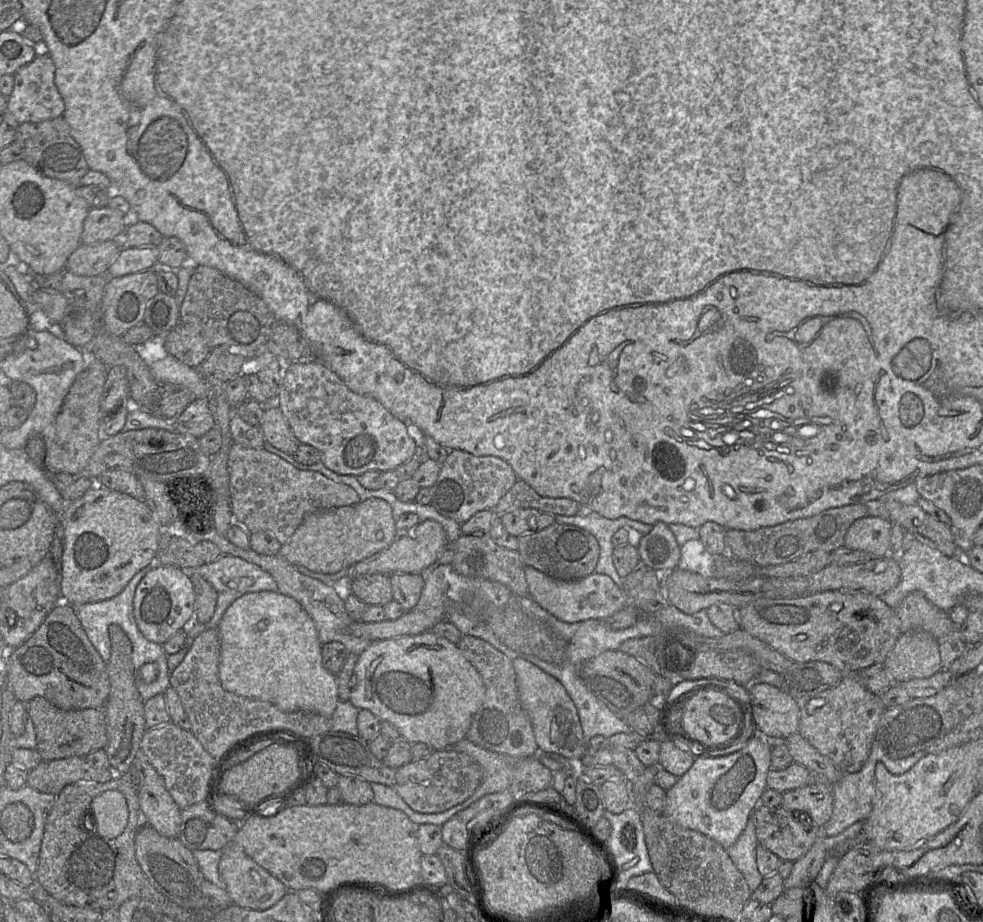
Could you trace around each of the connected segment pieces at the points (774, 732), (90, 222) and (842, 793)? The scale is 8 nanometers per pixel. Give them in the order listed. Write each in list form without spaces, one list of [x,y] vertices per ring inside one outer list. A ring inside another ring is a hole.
[[[767,683],[749,686],[757,733],[771,741],[785,741],[798,733],[798,702],[780,688]]]
[[[110,207],[90,209],[84,220],[81,243],[98,244],[115,240],[121,248],[130,247],[126,245],[124,215]]]
[[[873,741],[870,754],[862,768],[854,773],[844,776],[832,785],[833,812],[829,821],[822,827],[825,836],[827,857],[835,848],[848,840],[852,840],[860,834],[863,822],[872,811],[873,798],[875,796],[875,766],[878,762],[884,764],[886,769],[893,775],[901,775],[911,769],[921,758],[927,755],[925,751],[919,751],[902,759],[890,758],[878,741]]]

